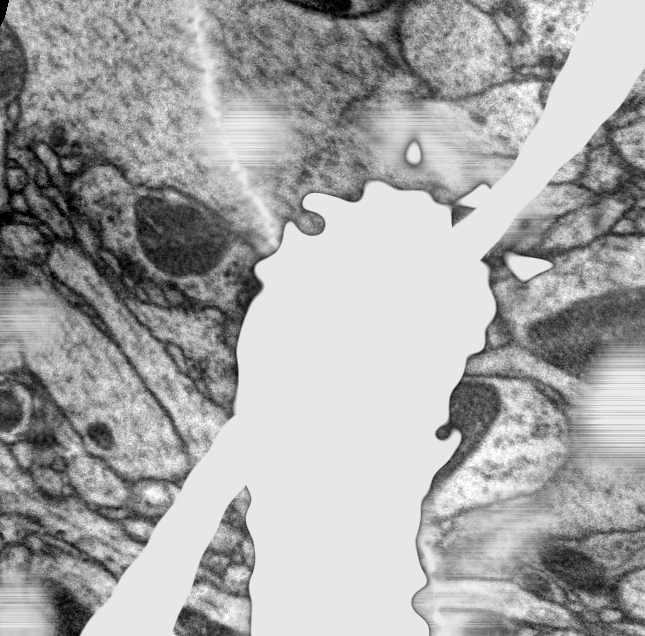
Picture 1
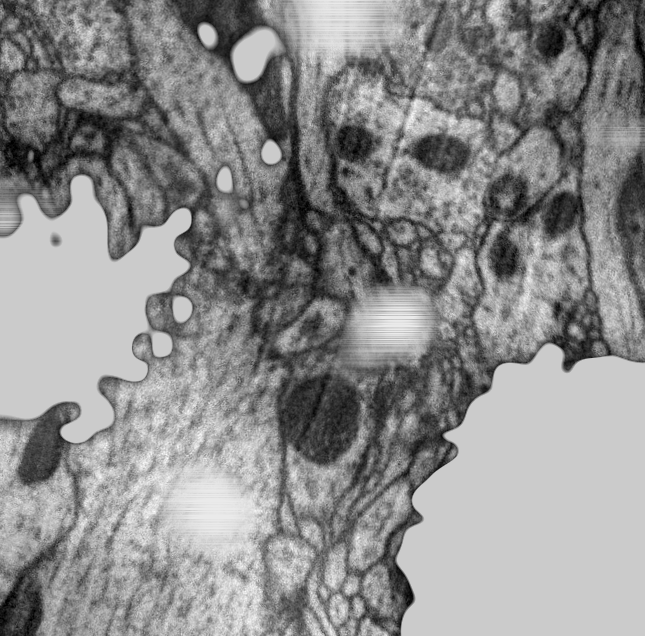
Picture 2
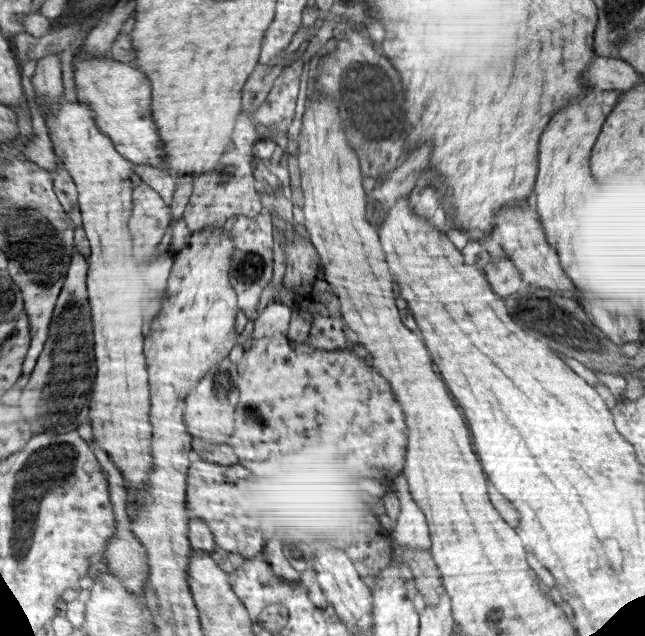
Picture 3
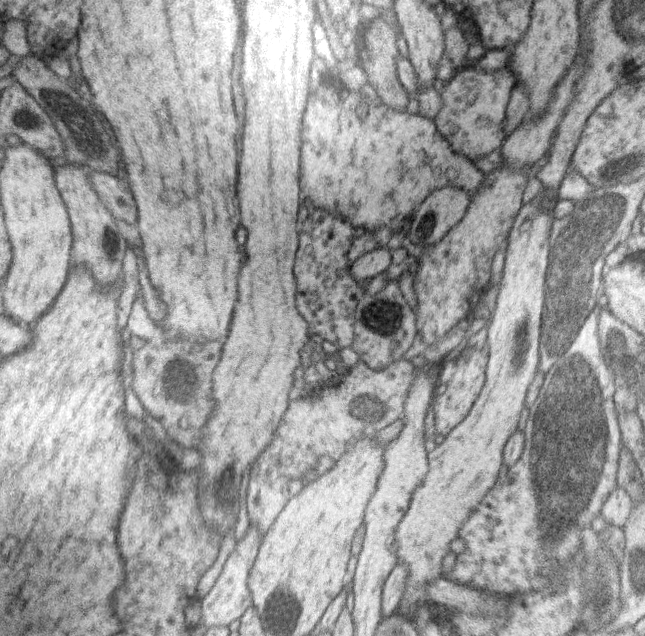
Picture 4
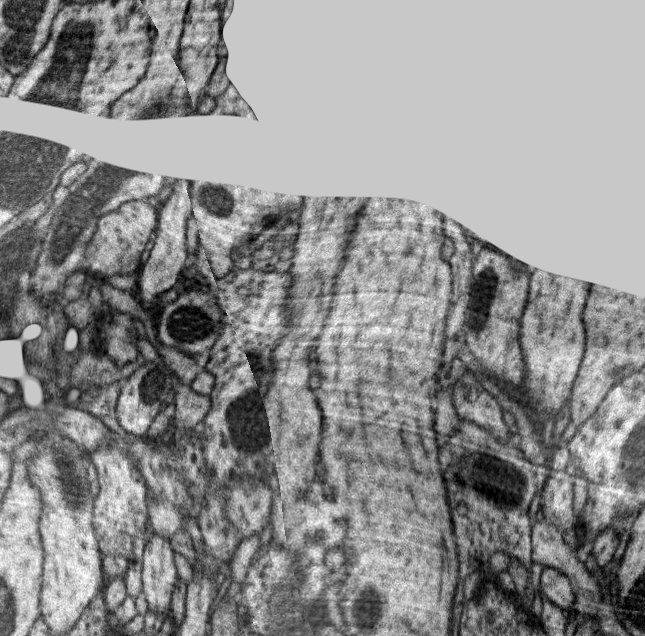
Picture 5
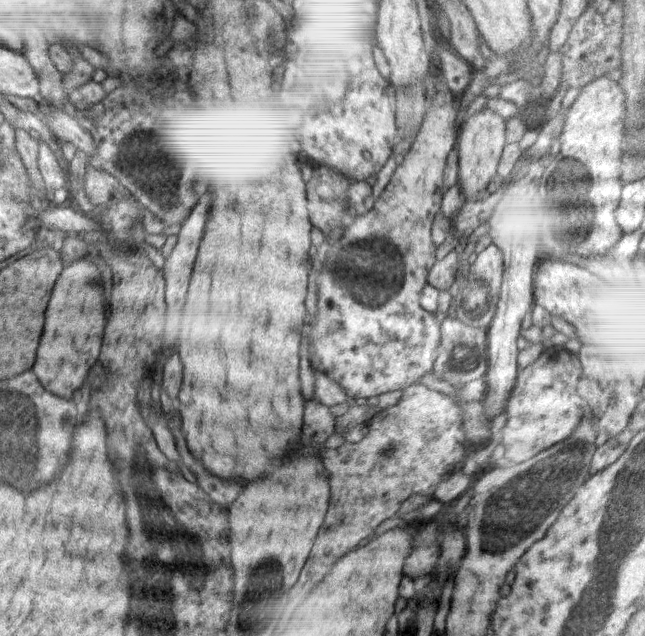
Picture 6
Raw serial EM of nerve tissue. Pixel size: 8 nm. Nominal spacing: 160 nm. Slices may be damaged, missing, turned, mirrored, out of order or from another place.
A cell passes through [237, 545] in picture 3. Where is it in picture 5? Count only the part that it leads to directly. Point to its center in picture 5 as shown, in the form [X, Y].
[123, 503]

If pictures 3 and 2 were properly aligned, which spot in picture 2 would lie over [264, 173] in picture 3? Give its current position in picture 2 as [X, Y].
[446, 370]

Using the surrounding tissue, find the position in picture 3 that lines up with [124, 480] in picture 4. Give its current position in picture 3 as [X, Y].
[403, 18]

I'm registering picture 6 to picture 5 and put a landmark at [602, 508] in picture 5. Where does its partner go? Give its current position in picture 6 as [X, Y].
[1, 147]

